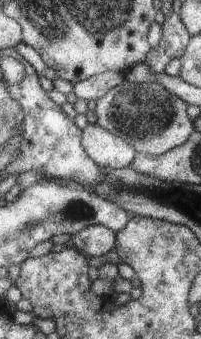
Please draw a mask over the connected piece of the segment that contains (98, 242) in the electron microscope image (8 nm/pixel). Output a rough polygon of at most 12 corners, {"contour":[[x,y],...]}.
{"contour":[[94,224],[72,234],[69,244],[89,258],[115,249],[117,232]]}

